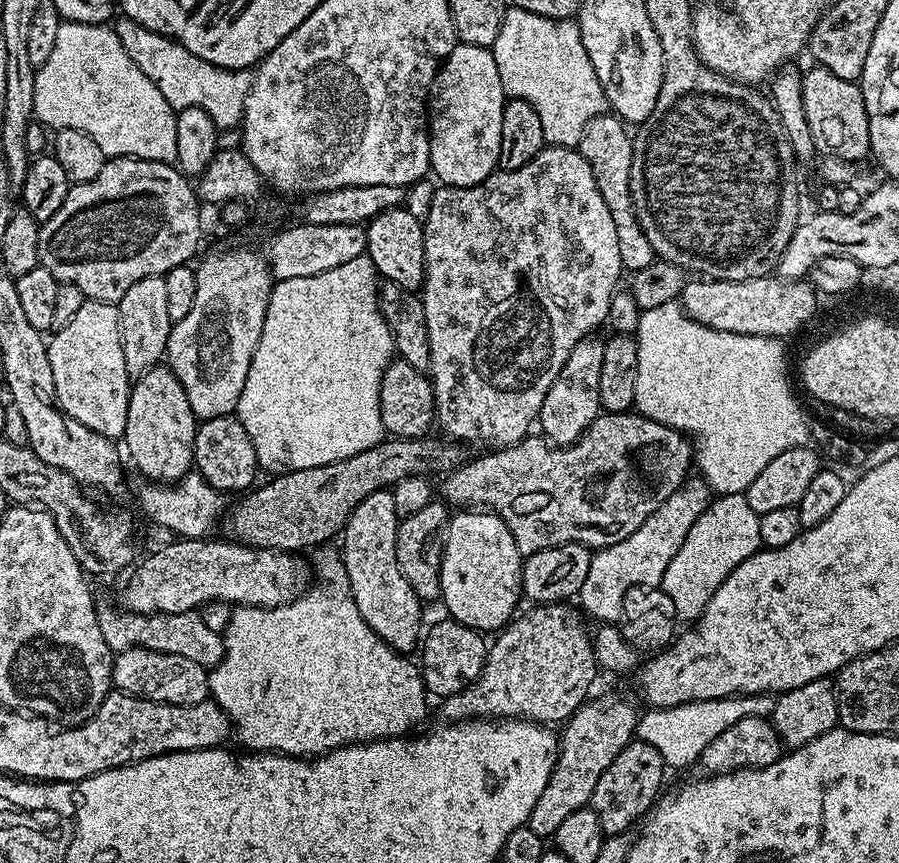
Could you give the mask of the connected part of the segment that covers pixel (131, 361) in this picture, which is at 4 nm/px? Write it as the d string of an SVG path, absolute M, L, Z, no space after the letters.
M151 276L142 278L142 282L134 282L134 286L130 286L130 290L126 290L126 294L118 302L118 307L126 370L129 377L143 378L165 359L168 336L172 333L174 323L170 314L166 314L166 282L163 276Z

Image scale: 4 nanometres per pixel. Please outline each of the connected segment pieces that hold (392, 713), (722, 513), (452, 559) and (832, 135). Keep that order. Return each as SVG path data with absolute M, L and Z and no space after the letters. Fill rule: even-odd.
M328 550L315 553L317 584L313 588L311 585L303 596L274 608L233 607L230 622L222 633L224 656L208 672L211 699L228 713L234 721L235 735L237 732L248 747L245 749L253 753L283 752L308 758L345 744L403 735L430 712L415 683L390 663L385 653L348 656L350 618L346 608L353 605L354 598L341 553L324 551ZM308 612L320 612L320 616L308 616Z
M741 494L717 495L694 522L670 566L666 566L662 585L670 602L674 602L677 621L694 622L724 579L742 562L752 559L753 553L761 551L759 520Z
M460 510L460 512L451 517L448 527L443 535L444 538L444 557L440 560L440 595L442 604L448 607L447 615L451 619L457 620L460 624L465 624L467 628L475 628L481 634L495 633L497 630L503 629L505 625L513 619L514 613L517 611L516 603L522 600L522 585L520 583L520 574L522 571L522 557L518 546L514 542L514 538L510 534L510 530L506 526L506 522L502 522L500 517L495 514L489 514L484 510Z
M812 66L802 77L805 118L817 149L824 156L851 162L860 162L863 156L867 157L870 152L870 132L866 102L859 83L838 78L819 66Z

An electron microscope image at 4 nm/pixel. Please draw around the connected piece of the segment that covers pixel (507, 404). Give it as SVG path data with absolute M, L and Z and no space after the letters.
M546 146L536 155L533 160L526 162L526 166L522 166L518 170L510 170L509 172L497 170L492 175L486 177L481 184L475 184L469 188L454 188L448 186L437 187L436 197L433 198L432 204L436 207L436 213L432 216L432 221L424 224L424 262L426 265L426 275L422 285L422 299L424 302L424 313L426 314L426 330L428 331L428 345L430 346L430 379L432 381L432 393L436 396L436 418L439 427L444 427L450 435L460 435L464 440L472 440L479 434L482 439L492 439L496 446L505 446L514 444L518 440L524 439L528 428L533 427L534 421L540 415L540 407L546 398L546 390L550 390L550 386L554 382L554 378L558 378L558 370L562 370L562 366L566 362L566 358L570 356L570 350L574 350L574 346L583 336L591 333L598 324L602 323L608 316L608 307L612 304L612 295L616 292L616 283L620 280L620 268L622 272L622 260L620 264L620 239L621 233L614 230L614 218L610 218L610 210L606 210L606 202L599 193L598 184L594 180L594 174L587 164L586 158L582 156L576 148L557 148L555 146Z

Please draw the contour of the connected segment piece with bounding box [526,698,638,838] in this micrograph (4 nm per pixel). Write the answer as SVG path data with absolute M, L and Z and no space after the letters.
M596 698L593 704L582 704L567 721L568 729L564 736L568 741L559 745L550 782L546 782L546 790L542 790L534 810L530 810L526 825L541 838L555 837L558 826L562 826L562 822L570 818L574 810L589 807L594 786L598 786L598 778L602 778L606 766L618 758L621 750L632 743L636 735L638 711L635 706L624 700L608 699Z

